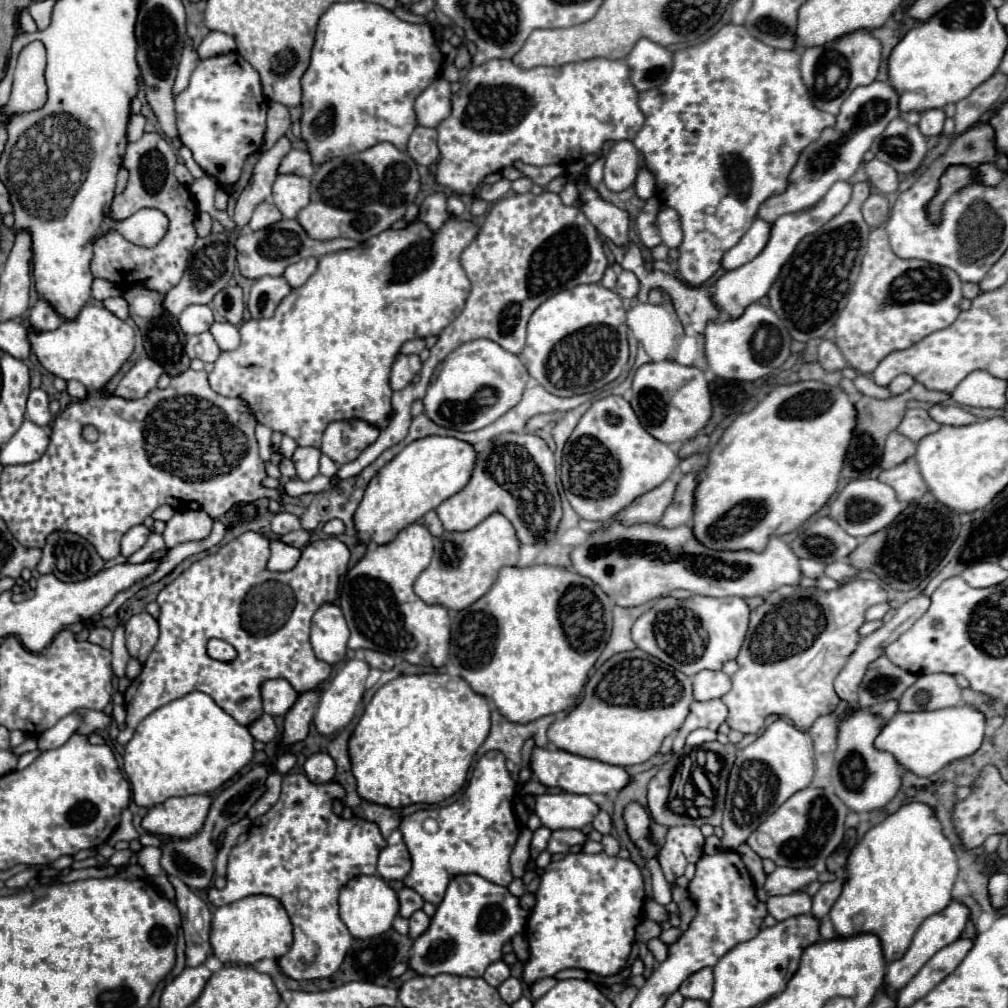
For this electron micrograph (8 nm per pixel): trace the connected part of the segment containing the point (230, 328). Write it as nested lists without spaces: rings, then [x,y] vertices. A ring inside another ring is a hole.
[[[214,322],[210,326],[210,332],[214,336],[214,340],[218,342],[220,350],[234,350],[240,344],[240,334],[238,328],[230,322]]]

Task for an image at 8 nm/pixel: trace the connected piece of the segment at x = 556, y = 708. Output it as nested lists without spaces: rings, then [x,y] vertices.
[[[506,566],[498,572],[494,586],[472,606],[452,614],[450,660],[474,692],[490,696],[508,720],[526,724],[530,720],[562,712],[580,696],[588,672],[602,654],[612,630],[612,600],[602,588],[560,566]]]

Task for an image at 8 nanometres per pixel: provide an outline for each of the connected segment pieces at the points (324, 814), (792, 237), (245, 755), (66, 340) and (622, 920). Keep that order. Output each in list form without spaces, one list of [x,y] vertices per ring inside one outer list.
[[[286,774],[282,778],[282,794],[278,802],[262,816],[252,820],[248,840],[238,844],[230,852],[226,886],[222,890],[210,888],[208,900],[218,908],[252,894],[268,894],[278,898],[294,924],[294,944],[280,958],[280,966],[286,976],[294,980],[314,980],[332,976],[342,964],[350,944],[352,934],[338,916],[338,892],[354,876],[376,874],[376,860],[386,840],[382,838],[378,826],[360,818],[340,818],[332,812],[332,800],[336,798],[336,784],[312,784],[304,774]]]
[[[836,182],[828,192],[826,196],[814,204],[812,208],[806,208],[802,212],[794,212],[794,214],[786,214],[786,216],[780,216],[774,224],[772,224],[772,230],[770,230],[770,240],[768,244],[764,246],[764,250],[750,262],[742,264],[740,268],[736,270],[730,270],[726,272],[724,276],[720,276],[714,284],[714,300],[718,300],[718,304],[722,304],[722,308],[726,308],[726,314],[730,318],[734,316],[740,316],[744,312],[744,308],[748,304],[754,304],[758,302],[760,298],[766,296],[766,292],[770,290],[770,284],[774,284],[782,264],[790,258],[790,254],[794,252],[796,244],[810,232],[816,232],[818,228],[822,228],[822,224],[826,224],[828,220],[832,220],[850,200],[850,192],[852,192],[852,186],[848,182]]]
[[[190,692],[146,716],[124,748],[124,772],[138,806],[156,806],[172,796],[210,794],[254,756],[248,728],[226,714],[208,694]]]
[[[86,304],[76,320],[66,320],[54,332],[28,332],[40,364],[58,378],[78,380],[88,390],[100,390],[120,372],[134,352],[134,330],[104,306]]]
[[[578,852],[550,862],[526,926],[530,958],[524,964],[524,982],[532,984],[564,968],[580,968],[602,978],[618,974],[632,950],[634,928],[642,918],[642,900],[644,880],[632,860],[606,856],[606,852]]]

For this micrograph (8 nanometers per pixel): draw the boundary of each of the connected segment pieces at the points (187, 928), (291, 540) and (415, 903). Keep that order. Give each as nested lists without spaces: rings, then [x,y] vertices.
[[[170,878],[176,888],[176,906],[182,914],[182,928],[186,936],[186,966],[202,964],[210,954],[212,914],[208,904],[198,898],[182,880]]]
[[[300,528],[300,530],[288,532],[286,536],[274,536],[274,538],[282,540],[282,542],[286,542],[286,544],[292,544],[292,546],[296,546],[296,548],[304,548],[304,546],[308,544],[308,540],[310,540],[310,532],[304,530],[304,528]]]
[[[402,888],[398,892],[398,900],[400,900],[400,916],[402,918],[410,918],[416,910],[420,910],[424,906],[422,896],[418,896],[418,892],[414,892],[412,888]]]

